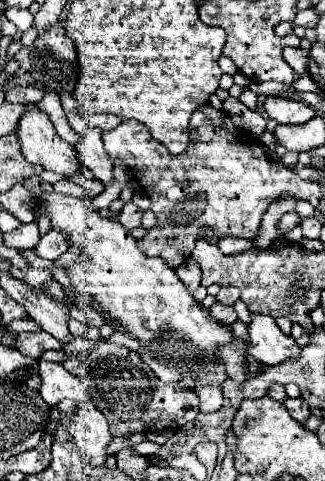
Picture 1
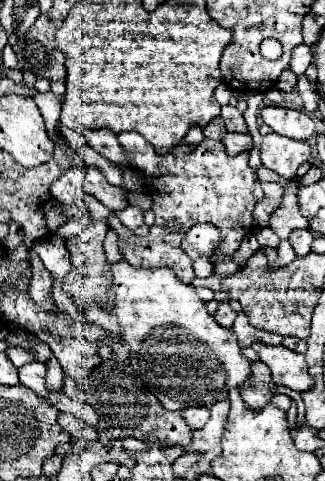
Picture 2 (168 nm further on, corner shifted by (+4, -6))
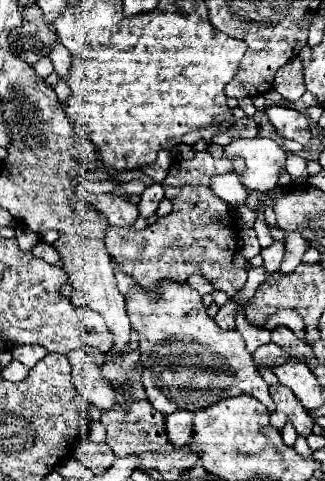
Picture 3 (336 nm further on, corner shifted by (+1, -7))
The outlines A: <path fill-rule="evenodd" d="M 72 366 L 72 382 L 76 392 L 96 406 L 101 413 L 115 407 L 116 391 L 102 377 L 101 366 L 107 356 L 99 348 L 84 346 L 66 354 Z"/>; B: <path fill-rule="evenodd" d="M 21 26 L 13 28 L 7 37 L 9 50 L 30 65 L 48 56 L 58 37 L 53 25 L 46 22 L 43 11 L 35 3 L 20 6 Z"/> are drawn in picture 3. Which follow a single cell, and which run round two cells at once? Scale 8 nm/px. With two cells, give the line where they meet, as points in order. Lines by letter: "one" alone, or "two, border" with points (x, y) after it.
A: one
B: one

